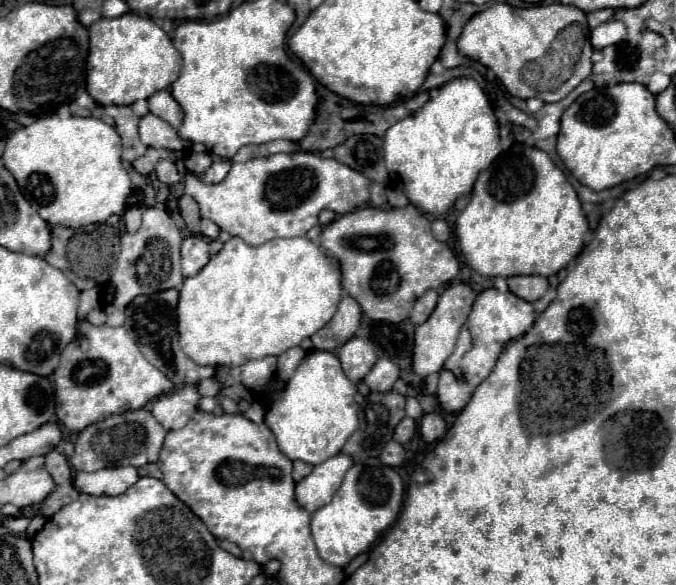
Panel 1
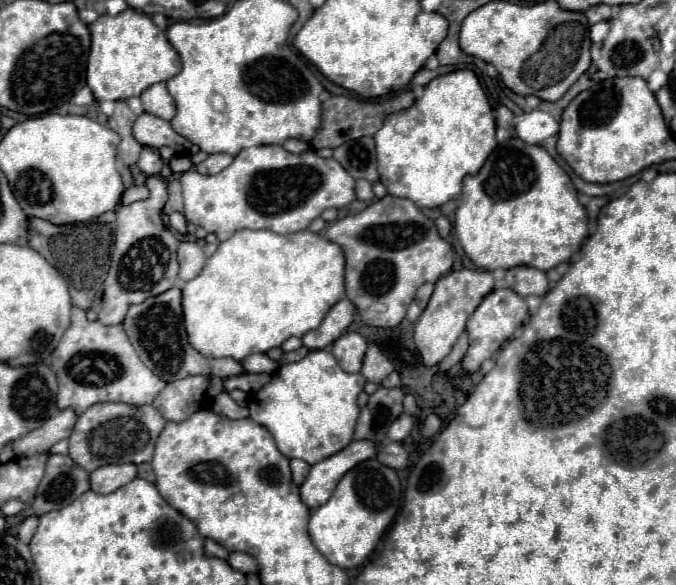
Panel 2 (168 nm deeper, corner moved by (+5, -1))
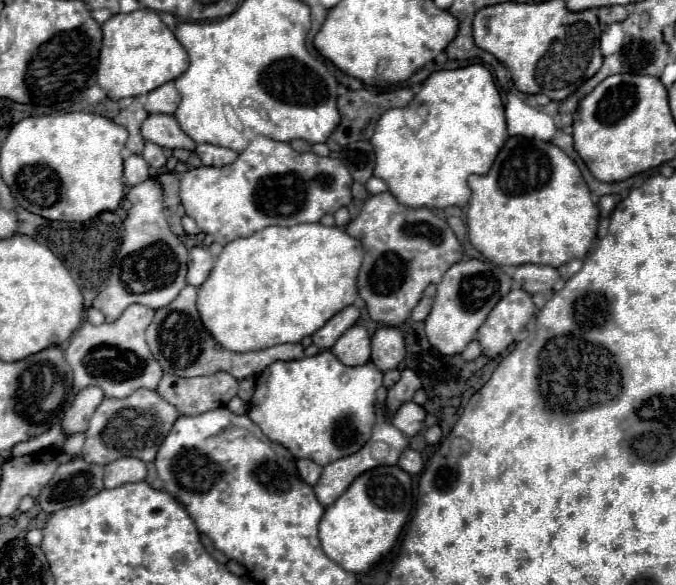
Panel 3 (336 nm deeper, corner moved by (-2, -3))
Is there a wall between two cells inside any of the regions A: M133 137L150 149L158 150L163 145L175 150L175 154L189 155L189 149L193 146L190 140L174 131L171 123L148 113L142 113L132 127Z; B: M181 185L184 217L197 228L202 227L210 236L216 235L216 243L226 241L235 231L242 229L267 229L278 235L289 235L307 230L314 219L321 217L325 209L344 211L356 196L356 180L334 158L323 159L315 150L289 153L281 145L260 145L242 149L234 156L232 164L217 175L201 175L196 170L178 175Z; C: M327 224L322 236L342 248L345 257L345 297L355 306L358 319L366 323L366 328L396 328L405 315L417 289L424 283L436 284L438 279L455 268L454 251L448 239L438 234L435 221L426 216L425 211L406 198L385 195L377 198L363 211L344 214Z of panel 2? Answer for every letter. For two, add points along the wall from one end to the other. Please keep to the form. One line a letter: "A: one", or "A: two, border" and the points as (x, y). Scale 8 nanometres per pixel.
A: one
B: one
C: one

